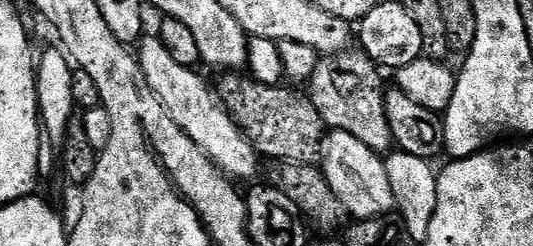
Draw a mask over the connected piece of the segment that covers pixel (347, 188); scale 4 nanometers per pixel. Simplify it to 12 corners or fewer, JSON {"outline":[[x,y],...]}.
{"outline":[[328,129],[318,165],[349,218],[389,216],[381,154]]}

